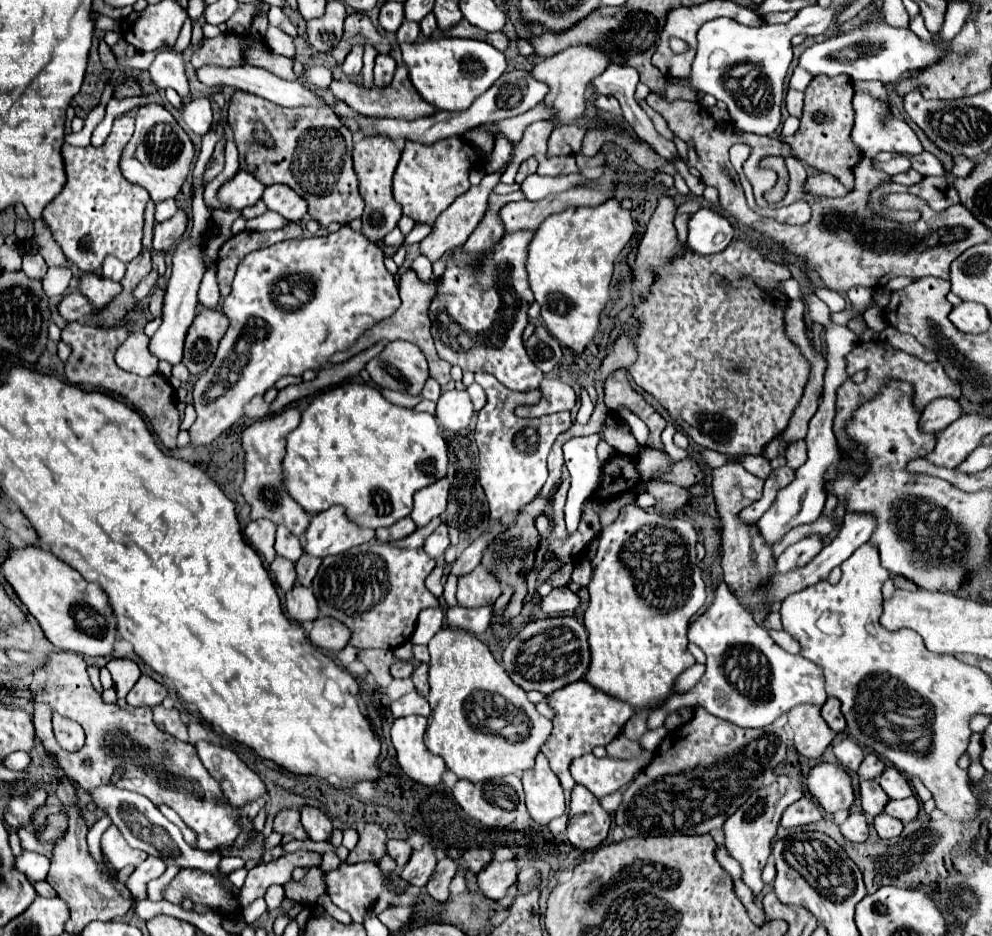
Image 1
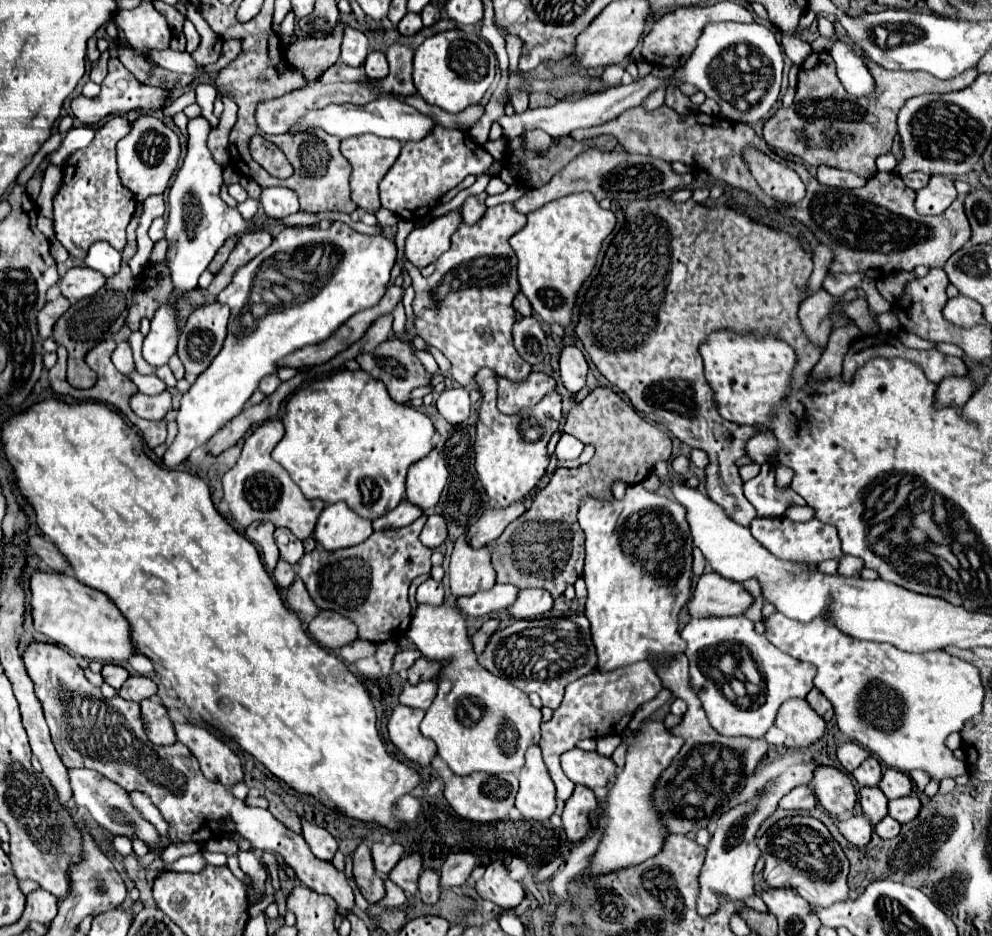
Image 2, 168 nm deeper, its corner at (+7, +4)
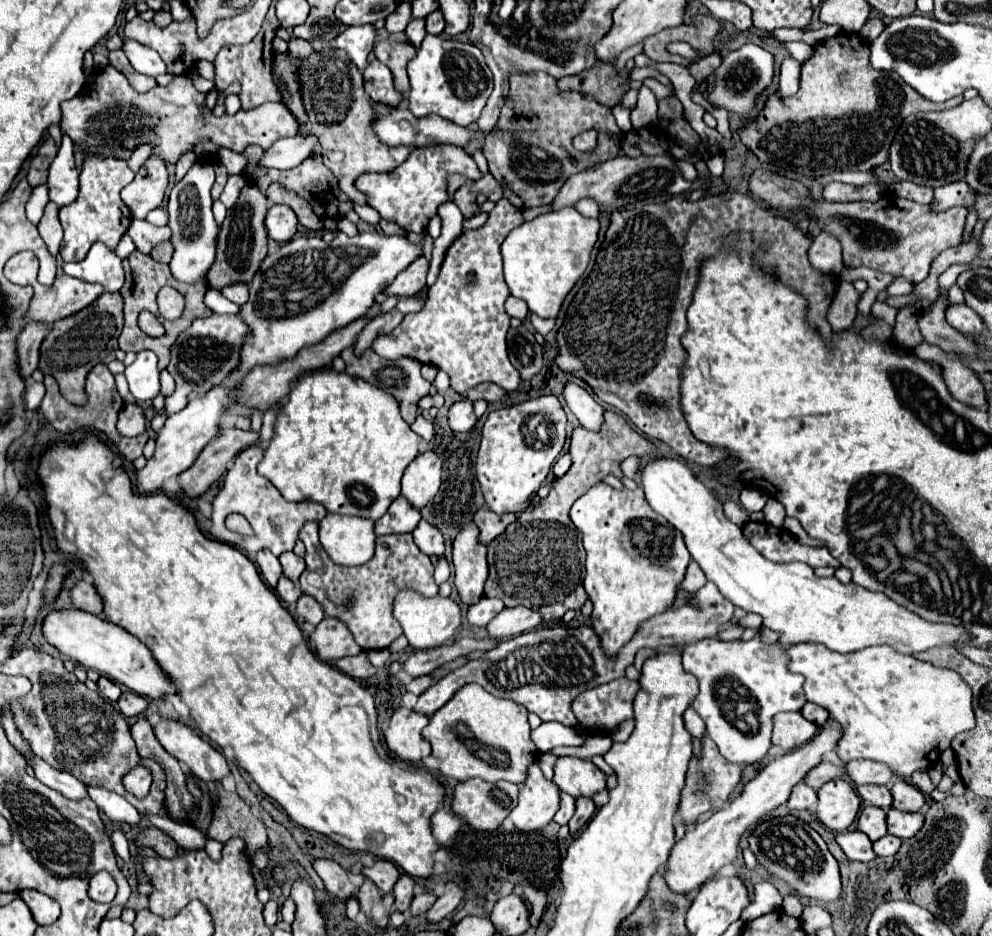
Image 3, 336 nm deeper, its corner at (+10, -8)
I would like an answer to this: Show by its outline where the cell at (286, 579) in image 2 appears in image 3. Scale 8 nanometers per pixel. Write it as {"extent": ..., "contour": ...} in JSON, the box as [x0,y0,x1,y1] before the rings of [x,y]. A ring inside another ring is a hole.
{"extent":[275,577,303,605],"contour":[[[281,577],[275,589],[277,589],[279,597],[281,597],[287,605],[295,603],[295,601],[301,597],[301,593],[303,593],[303,591],[299,589],[299,585],[297,585],[297,583],[293,583],[293,581],[291,581],[291,579],[287,579],[287,577]]]}

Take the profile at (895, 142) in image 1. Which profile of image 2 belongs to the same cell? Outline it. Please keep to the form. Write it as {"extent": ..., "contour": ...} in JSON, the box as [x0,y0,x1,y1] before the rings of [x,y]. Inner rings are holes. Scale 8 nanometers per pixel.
{"extent":[830,37,874,95],"contour":[[[838,37],[832,43],[830,55],[836,61],[838,79],[848,93],[870,95],[874,91],[874,81],[872,81],[872,75],[870,75],[868,67],[864,65],[862,57],[852,49],[852,45],[848,45],[846,39]]]}

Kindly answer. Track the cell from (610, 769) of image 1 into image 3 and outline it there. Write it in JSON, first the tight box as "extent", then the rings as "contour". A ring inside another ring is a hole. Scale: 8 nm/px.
{"extent":[553,757,605,797],"contour":[[[559,757],[553,781],[571,797],[593,797],[595,793],[605,791],[605,773],[591,761],[579,757]]]}

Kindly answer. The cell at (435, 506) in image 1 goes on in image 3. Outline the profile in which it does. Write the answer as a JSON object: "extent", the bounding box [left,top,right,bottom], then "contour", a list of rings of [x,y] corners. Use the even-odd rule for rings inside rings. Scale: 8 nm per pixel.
{"extent":[401,451,441,509],"contour":[[[435,451],[421,453],[403,475],[403,491],[401,495],[415,507],[423,509],[439,491],[441,487],[441,459]]]}

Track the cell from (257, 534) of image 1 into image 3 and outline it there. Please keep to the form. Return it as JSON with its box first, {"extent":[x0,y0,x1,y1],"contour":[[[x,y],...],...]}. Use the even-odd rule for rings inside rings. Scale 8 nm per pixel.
{"extent":[257,549,283,589],"contour":[[[261,549],[261,553],[257,551],[257,565],[259,565],[259,569],[261,569],[263,579],[267,581],[267,585],[269,585],[271,589],[275,589],[277,579],[283,575],[279,559],[277,559],[269,549]]]}

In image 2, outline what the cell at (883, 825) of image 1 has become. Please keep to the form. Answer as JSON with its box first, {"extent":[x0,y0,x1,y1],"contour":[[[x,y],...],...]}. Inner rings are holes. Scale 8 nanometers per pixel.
{"extent":[874,817,900,839],"contour":[[[884,817],[874,829],[882,839],[892,839],[892,837],[896,837],[900,833],[900,823],[896,819],[892,819],[892,817]]]}

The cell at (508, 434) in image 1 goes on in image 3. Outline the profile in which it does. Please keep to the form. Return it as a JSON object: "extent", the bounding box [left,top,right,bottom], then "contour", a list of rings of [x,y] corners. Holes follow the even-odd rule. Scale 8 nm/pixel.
{"extent":[475,395,565,515],"contour":[[[555,395],[537,397],[489,413],[483,425],[475,471],[485,503],[491,511],[499,515],[521,513],[531,505],[531,499],[545,483],[551,465],[563,449],[565,423],[565,411]]]}

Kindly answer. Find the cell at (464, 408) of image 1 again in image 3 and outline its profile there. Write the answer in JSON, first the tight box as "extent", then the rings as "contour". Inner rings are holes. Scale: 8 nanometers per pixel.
{"extent":[447,399,477,433],"contour":[[[461,399],[451,405],[449,415],[447,415],[449,427],[459,433],[459,431],[471,431],[473,425],[477,423],[477,417],[473,413],[473,403],[469,399]]]}

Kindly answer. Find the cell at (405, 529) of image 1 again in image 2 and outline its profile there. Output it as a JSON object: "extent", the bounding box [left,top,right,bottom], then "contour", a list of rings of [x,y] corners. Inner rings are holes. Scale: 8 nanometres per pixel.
{"extent":[374,499,422,531],"contour":[[[408,499],[400,501],[400,505],[396,505],[396,509],[388,511],[384,517],[378,517],[374,521],[374,531],[384,531],[384,529],[398,529],[398,527],[406,527],[408,523],[416,521],[422,515],[422,509],[408,503]]]}

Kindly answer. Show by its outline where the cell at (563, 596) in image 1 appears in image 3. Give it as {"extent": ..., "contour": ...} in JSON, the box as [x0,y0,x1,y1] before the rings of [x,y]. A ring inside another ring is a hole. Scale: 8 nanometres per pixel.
{"extent":[487,605,543,639],"contour":[[[517,605],[513,609],[503,609],[487,625],[487,631],[489,631],[489,637],[509,639],[509,637],[517,637],[517,635],[521,635],[525,631],[531,631],[531,629],[539,627],[541,623],[543,623],[541,613],[537,613],[533,609],[527,609],[523,605]]]}

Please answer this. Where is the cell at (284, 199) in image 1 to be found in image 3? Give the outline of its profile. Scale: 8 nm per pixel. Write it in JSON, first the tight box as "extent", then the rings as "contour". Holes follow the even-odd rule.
{"extent":[265,205,297,243],"contour":[[[271,205],[269,211],[267,211],[265,227],[267,227],[271,239],[285,243],[297,231],[297,215],[287,205]]]}

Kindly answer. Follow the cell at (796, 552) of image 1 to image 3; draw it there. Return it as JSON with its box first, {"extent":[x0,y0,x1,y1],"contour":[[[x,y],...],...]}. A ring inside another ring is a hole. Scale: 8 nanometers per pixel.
{"extent":[743,521,839,569],"contour":[[[749,521],[747,525],[743,525],[743,535],[769,561],[775,561],[775,563],[801,561],[813,569],[819,569],[819,567],[837,569],[839,567],[839,563],[835,561],[835,557],[829,553],[827,547],[803,545],[783,527]]]}

